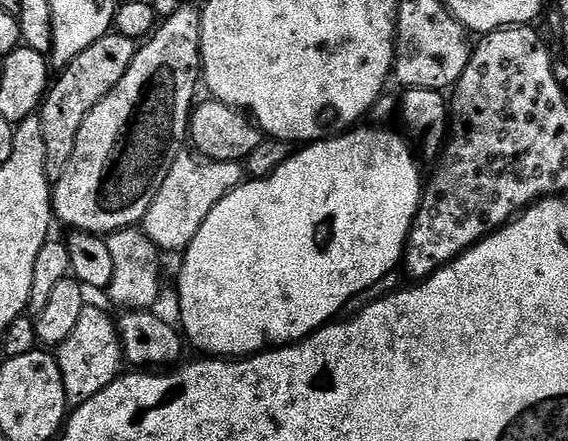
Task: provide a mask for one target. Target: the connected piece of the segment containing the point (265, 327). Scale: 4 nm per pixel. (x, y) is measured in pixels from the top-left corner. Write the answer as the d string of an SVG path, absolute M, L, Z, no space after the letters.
M354 127L337 137L327 137L324 141L307 144L299 151L291 152L275 173L267 177L247 180L229 193L220 203L212 207L212 211L204 219L200 231L196 231L196 239L184 251L181 258L182 270L178 273L178 309L182 312L181 332L185 340L203 349L203 354L214 359L241 359L267 349L281 349L283 345L295 345L305 337L315 333L323 325L331 324L339 316L338 313L353 297L369 291L378 285L394 268L401 266L406 251L406 240L410 238L410 228L414 216L422 202L424 173L418 170L418 161L410 150L407 138L401 132L389 133L386 129L362 129Z

